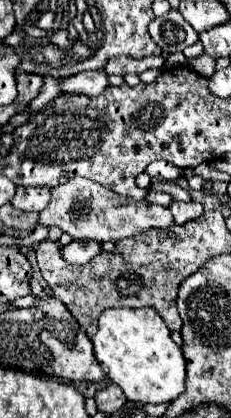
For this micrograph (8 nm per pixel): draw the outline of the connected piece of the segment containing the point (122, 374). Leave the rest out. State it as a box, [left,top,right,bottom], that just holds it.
[91,308,185,402]

